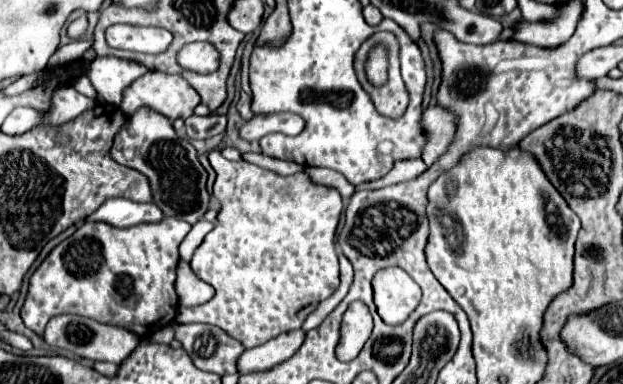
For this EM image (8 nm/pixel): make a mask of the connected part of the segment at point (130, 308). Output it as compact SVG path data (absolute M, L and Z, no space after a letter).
M163 218L155 224L137 224L129 228L115 228L105 222L85 222L77 228L73 236L63 240L51 250L43 264L31 274L29 292L21 308L21 318L27 328L43 336L43 326L55 314L79 314L93 318L101 324L119 326L137 334L139 338L151 336L177 314L177 294L175 294L175 268L179 262L179 244L189 234L191 224L177 218Z

